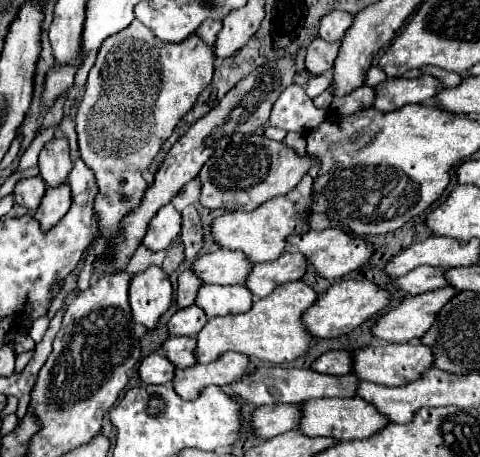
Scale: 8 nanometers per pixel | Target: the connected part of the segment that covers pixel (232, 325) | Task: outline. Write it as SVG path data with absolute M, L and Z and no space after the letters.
M286 282L278 286L270 296L256 300L252 310L246 314L210 318L208 324L196 336L198 362L210 364L212 360L218 360L224 352L240 352L270 364L284 364L304 356L312 348L312 344L318 342L302 322L302 314L308 306L316 302L316 298L318 292L312 286L304 282Z

